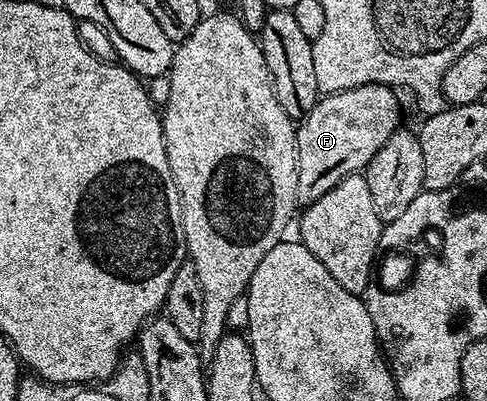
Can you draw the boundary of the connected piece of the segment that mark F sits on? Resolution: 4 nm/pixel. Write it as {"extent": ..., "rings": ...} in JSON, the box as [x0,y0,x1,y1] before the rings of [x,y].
{"extent":[296,84,402,205],"rings":[[[365,84],[364,86],[356,86],[349,88],[343,92],[331,92],[323,95],[316,106],[312,106],[312,110],[307,116],[302,117],[296,128],[296,150],[298,151],[298,198],[303,205],[311,204],[316,198],[323,196],[328,190],[332,190],[332,186],[336,186],[345,176],[352,176],[361,173],[372,162],[372,158],[376,158],[376,154],[380,150],[380,146],[384,146],[384,142],[388,142],[388,138],[392,138],[392,134],[399,131],[402,120],[402,108],[398,105],[399,93],[395,89],[384,86],[383,84]]]}

